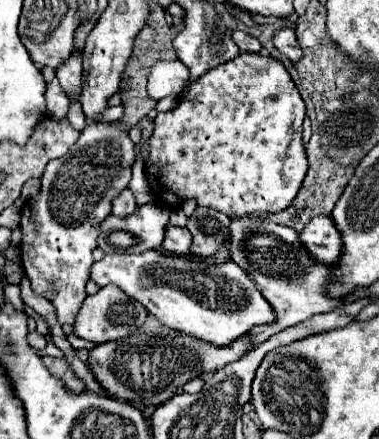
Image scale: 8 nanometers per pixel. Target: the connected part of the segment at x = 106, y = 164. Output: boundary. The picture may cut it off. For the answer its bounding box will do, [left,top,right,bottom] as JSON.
[21,123,135,325]

